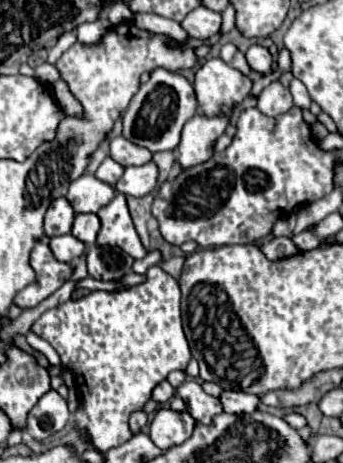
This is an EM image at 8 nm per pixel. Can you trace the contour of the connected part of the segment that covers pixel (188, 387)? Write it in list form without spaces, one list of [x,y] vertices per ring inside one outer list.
[[[186,381],[182,383],[176,393],[184,399],[186,411],[198,421],[198,423],[212,423],[212,417],[222,413],[222,405],[216,397],[204,393],[198,381]]]

